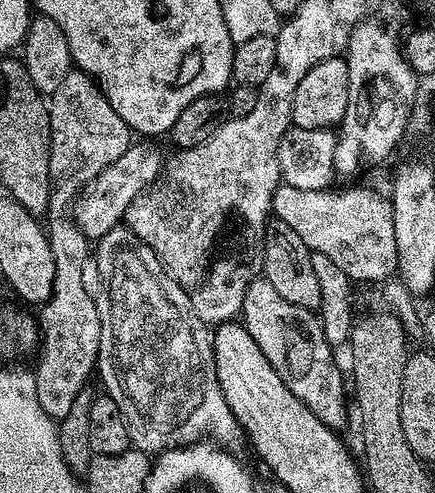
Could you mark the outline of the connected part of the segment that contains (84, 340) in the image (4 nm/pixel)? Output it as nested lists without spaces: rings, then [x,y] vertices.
[[[72,71],[64,83],[48,97],[50,111],[50,207],[48,218],[48,236],[52,247],[54,260],[54,282],[50,291],[50,300],[41,306],[37,314],[36,324],[40,330],[40,348],[37,350],[38,366],[32,369],[36,399],[40,407],[49,417],[61,419],[68,415],[72,402],[82,388],[87,386],[86,380],[93,378],[98,363],[98,340],[100,339],[100,319],[98,318],[98,302],[88,291],[84,291],[84,263],[91,260],[92,241],[87,237],[69,216],[62,217],[62,209],[69,210],[75,204],[76,198],[85,190],[90,182],[95,181],[124,151],[132,144],[132,131],[112,111],[108,99],[100,92],[97,85],[86,73]]]

